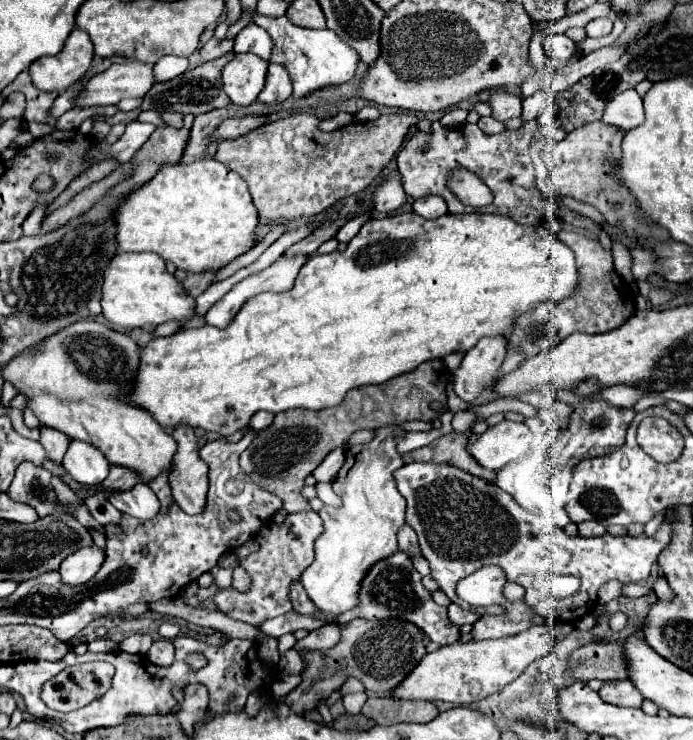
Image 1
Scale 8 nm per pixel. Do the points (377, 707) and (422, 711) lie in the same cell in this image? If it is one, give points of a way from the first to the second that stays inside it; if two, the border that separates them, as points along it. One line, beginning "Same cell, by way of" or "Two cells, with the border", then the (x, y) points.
Same cell, by way of (399, 712)

